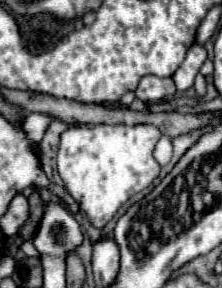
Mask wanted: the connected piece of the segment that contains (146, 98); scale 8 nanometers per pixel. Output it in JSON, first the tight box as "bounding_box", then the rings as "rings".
{"bounding_box":[135,75,177,105],"rings":[[[155,75],[143,77],[137,91],[135,91],[135,95],[143,97],[143,103],[147,103],[147,105],[157,103],[165,97],[171,97],[175,93],[177,93],[177,89],[175,89],[175,83],[173,83],[171,77],[161,79],[161,77],[155,77]]]}

